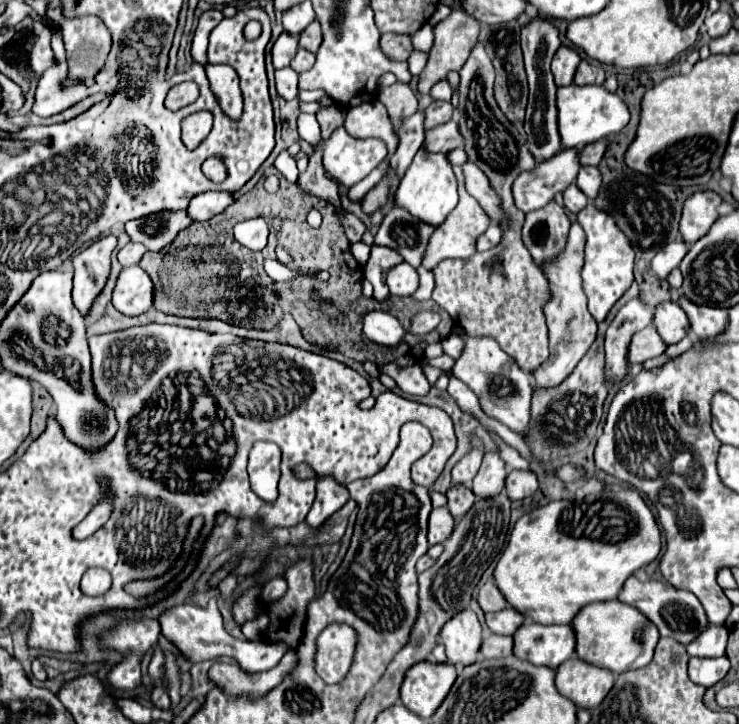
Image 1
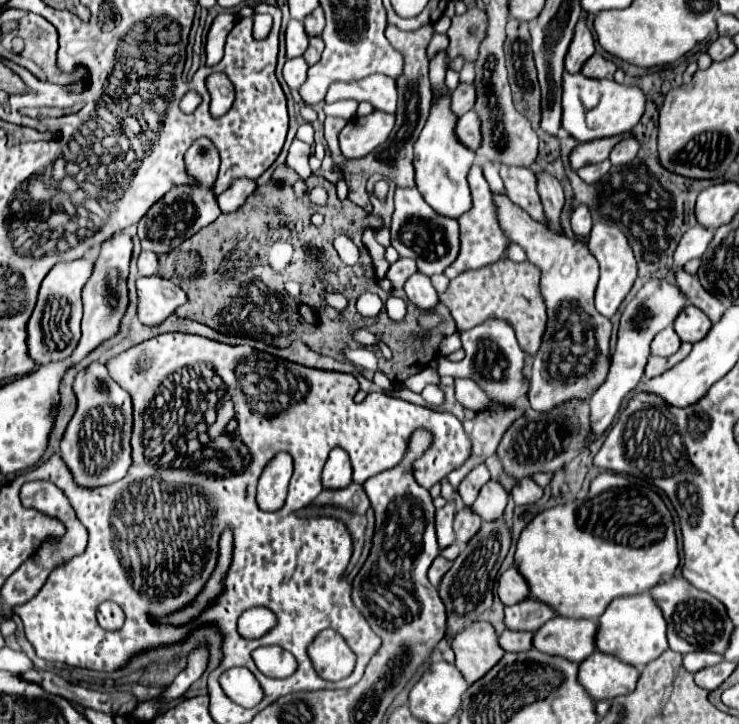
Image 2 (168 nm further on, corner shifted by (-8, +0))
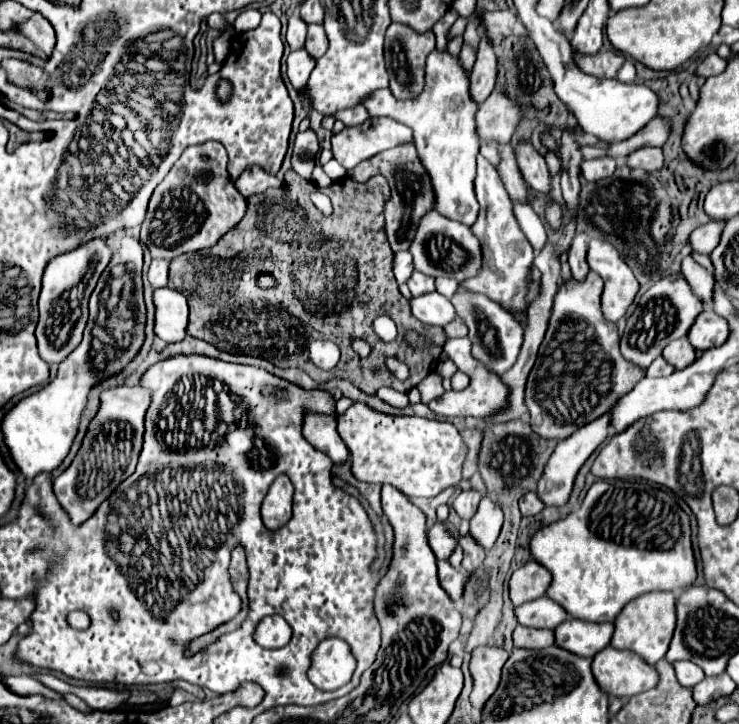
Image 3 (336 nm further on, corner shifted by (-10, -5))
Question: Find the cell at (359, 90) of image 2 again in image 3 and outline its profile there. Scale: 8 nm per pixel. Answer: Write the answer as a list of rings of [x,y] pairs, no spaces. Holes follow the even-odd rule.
[[[432,51],[426,59],[422,95],[416,99],[398,101],[388,95],[386,89],[380,89],[370,99],[366,99],[364,107],[372,117],[392,117],[394,121],[412,127],[416,135],[418,157],[424,163],[436,191],[438,213],[472,227],[474,219],[478,217],[478,201],[474,195],[476,155],[480,147],[474,121],[478,105],[470,99],[468,73],[460,65],[460,59],[452,57],[448,51]]]

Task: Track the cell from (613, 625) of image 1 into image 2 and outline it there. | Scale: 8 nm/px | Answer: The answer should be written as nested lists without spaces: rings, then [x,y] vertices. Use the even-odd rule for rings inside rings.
[[[644,592],[638,596],[614,598],[608,604],[608,610],[604,610],[604,614],[598,618],[596,648],[604,654],[620,658],[622,662],[628,662],[636,670],[656,660],[668,648],[668,642],[666,642],[666,620],[660,608],[652,602],[652,596]]]

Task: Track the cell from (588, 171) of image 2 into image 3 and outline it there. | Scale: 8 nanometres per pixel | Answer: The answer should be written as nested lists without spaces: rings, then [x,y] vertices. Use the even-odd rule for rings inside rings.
[[[610,155],[582,161],[582,175],[586,181],[600,181],[604,177],[610,177],[614,169],[616,169],[616,159]]]

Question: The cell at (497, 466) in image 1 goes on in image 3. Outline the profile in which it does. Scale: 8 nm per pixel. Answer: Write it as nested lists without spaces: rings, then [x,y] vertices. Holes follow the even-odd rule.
[[[484,497],[478,505],[476,515],[470,519],[470,531],[468,531],[470,537],[474,537],[474,541],[480,543],[480,547],[490,551],[500,535],[500,529],[502,529],[502,511],[496,503]]]

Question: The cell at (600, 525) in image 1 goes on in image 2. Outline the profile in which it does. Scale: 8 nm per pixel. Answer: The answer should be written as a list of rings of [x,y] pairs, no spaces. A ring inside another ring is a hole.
[[[614,472],[600,474],[586,500],[574,500],[540,512],[520,534],[514,564],[528,582],[530,594],[548,604],[558,616],[564,618],[590,618],[596,620],[606,606],[618,596],[644,594],[660,582],[662,576],[672,576],[678,568],[678,548],[672,514],[666,504],[650,486],[634,482],[632,476]]]

